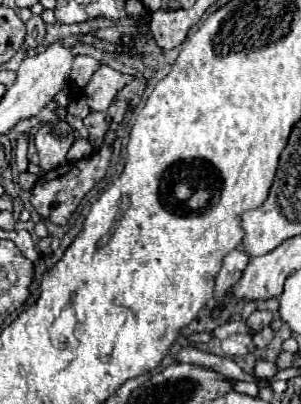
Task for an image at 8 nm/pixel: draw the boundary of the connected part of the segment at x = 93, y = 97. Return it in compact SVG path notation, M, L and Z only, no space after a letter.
M101 65L93 79L85 85L85 99L93 111L107 111L115 99L115 95L133 81L133 75L119 73L107 65Z

